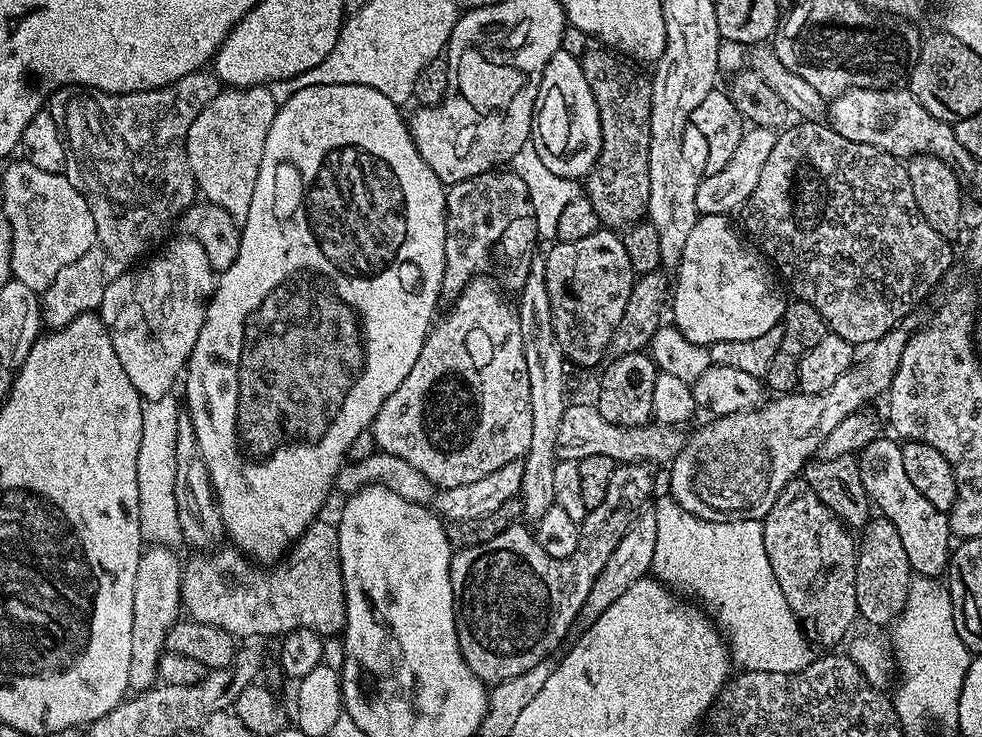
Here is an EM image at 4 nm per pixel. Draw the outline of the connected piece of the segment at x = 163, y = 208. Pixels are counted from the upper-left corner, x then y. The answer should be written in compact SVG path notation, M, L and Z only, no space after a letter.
M201 70L186 74L173 84L145 92L103 92L101 88L68 84L49 96L47 107L62 117L62 135L68 149L63 175L67 176L74 190L86 198L86 206L90 206L90 214L94 214L96 231L90 250L86 250L78 262L65 266L42 293L42 320L49 329L64 328L74 322L74 318L96 312L102 294L106 294L106 286L133 267L143 257L140 256L143 252L151 253L165 239L164 231L179 221L190 205L197 203L196 179L190 170L184 144L194 118L198 118L200 111L221 90L215 71Z

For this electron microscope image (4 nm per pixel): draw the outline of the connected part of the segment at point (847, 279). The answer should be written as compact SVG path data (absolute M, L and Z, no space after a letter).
M796 122L793 128L786 129L784 133L781 131L777 135L774 150L770 150L770 158L766 158L762 174L758 174L758 186L754 186L754 194L748 200L743 216L749 234L757 240L755 243L762 249L763 255L774 265L783 283L785 280L792 287L791 295L814 306L814 310L818 310L818 314L824 319L827 331L854 346L870 346L904 322L904 319L931 294L932 287L947 274L948 267L952 264L952 248L948 245L951 243L940 236L938 230L934 230L934 226L926 222L926 218L922 218L922 210L918 210L918 202L914 202L914 190L910 186L907 167L888 152L878 150L874 146L866 146L862 142L850 142L850 138L842 138L842 134L838 134L824 122Z

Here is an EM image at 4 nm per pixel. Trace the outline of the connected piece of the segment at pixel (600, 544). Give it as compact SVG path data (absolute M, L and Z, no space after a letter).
M645 463L619 465L610 477L606 499L588 509L583 520L579 521L580 537L574 554L561 560L552 560L550 554L538 546L533 529L520 522L502 530L502 534L498 534L498 538L490 538L490 542L476 548L453 551L450 586L454 590L456 603L458 646L462 650L462 658L466 658L466 666L474 670L476 677L485 686L495 686L506 682L506 678L518 678L518 674L526 674L530 666L538 666L538 662L549 659L553 655L551 652L564 639L569 639L568 631L572 628L572 622L577 621L598 574L602 574L602 566L610 562L610 554L614 554L614 546L622 542L622 534L630 530L630 522L634 522L637 514L645 511L647 504L644 503L652 492L652 472L653 469Z

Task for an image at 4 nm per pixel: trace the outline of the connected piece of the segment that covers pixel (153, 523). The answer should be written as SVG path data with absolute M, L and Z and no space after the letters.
M169 394L142 403L142 446L138 446L138 514L140 534L145 541L176 550L184 544L184 531L178 522L178 505L174 499L174 442L178 442L178 414L182 411L174 397Z

